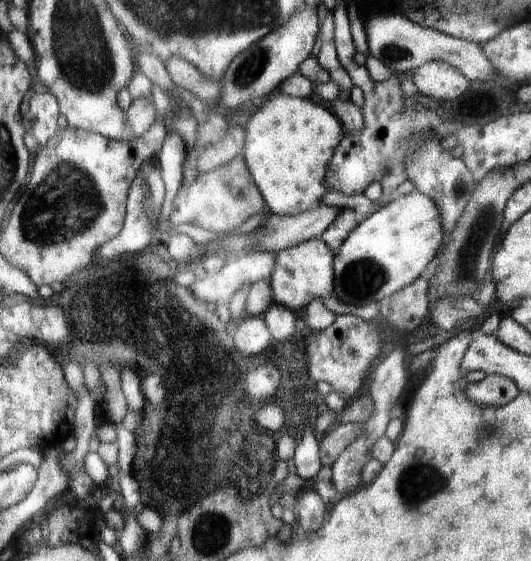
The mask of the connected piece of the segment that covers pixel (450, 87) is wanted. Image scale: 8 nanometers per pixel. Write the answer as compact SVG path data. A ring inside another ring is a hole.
M446 62L422 64L410 76L421 94L438 101L452 101L473 87L460 70Z

